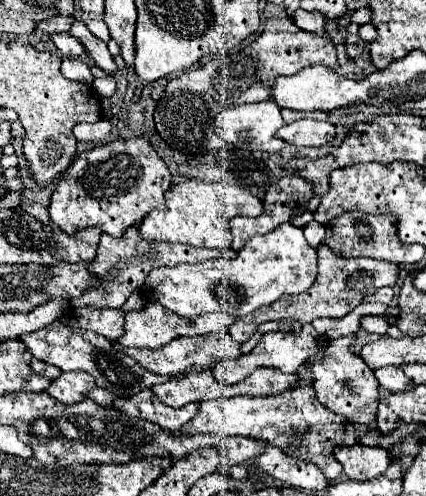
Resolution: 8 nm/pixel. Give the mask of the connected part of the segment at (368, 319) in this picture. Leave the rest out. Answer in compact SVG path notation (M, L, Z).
M365 316L361 320L361 326L367 330L367 332L375 332L379 336L385 336L387 330L389 330L389 322L383 318L383 316Z

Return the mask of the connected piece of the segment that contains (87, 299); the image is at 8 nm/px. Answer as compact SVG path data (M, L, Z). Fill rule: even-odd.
M137 226L127 228L125 234L117 240L107 236L107 234L101 234L97 256L89 264L91 274L95 274L95 278L99 278L99 286L91 286L91 290L85 290L79 298L73 298L71 308L83 308L83 306L91 306L95 310L121 308L125 304L125 300L129 298L129 294L143 286L147 274L151 270L161 266L175 266L175 264L183 262L195 263L199 260L217 259L219 256L233 258L235 250L233 248L218 250L214 248L195 248L168 242L151 242L151 240L141 238Z

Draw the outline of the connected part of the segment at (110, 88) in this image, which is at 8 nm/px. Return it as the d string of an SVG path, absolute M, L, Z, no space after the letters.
M111 76L94 79L92 87L99 96L104 98L111 97L116 92L116 82Z

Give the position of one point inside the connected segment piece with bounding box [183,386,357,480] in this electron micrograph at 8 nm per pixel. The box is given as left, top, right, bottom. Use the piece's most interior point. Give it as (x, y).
(293, 420)

